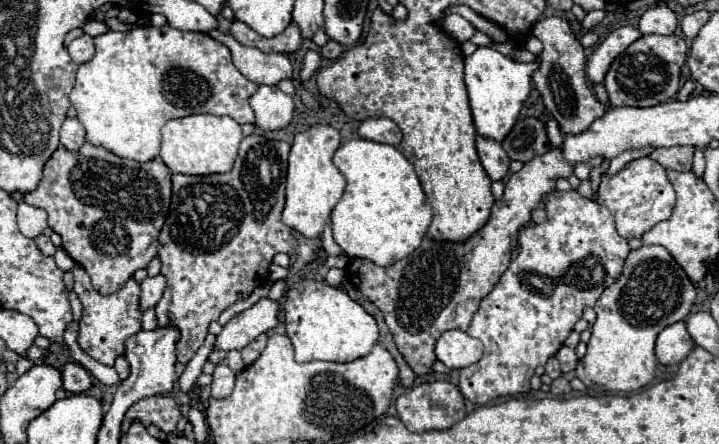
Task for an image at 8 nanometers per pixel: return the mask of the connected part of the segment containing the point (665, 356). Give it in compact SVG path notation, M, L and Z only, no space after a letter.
M676 322L664 328L656 340L656 356L658 356L658 362L664 366L684 360L692 348L694 348L694 342L684 322Z

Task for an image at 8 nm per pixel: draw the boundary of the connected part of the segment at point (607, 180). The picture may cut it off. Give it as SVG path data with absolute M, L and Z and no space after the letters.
M650 156L634 160L626 164L618 174L602 176L600 190L598 190L598 200L600 206L606 206L614 220L618 234L626 240L630 238L642 238L652 226L658 222L664 222L672 216L672 208L676 204L676 192L666 176L666 170L662 164L654 162Z

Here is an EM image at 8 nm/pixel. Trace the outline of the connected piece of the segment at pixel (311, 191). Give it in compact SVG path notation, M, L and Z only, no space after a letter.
M316 124L304 132L294 134L292 150L288 156L286 206L282 212L282 222L288 224L292 230L298 230L306 238L316 238L322 234L322 228L328 222L332 208L344 194L346 180L332 164L332 156L338 146L340 132L326 124Z

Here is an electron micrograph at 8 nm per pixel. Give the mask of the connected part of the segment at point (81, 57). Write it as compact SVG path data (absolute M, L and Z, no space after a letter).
M82 34L80 38L72 40L72 44L68 46L68 52L70 52L70 56L76 64L84 64L84 62L92 60L92 56L94 56L94 38L88 36L88 34Z

